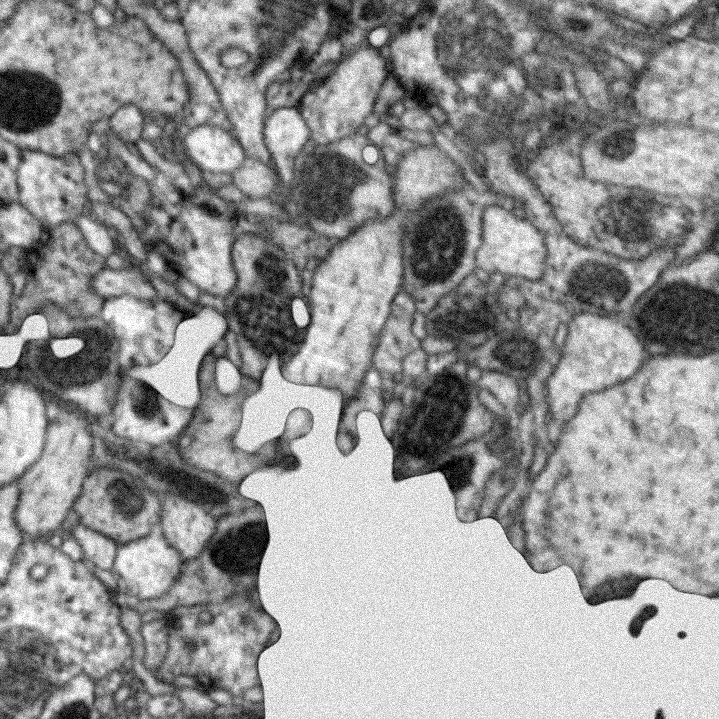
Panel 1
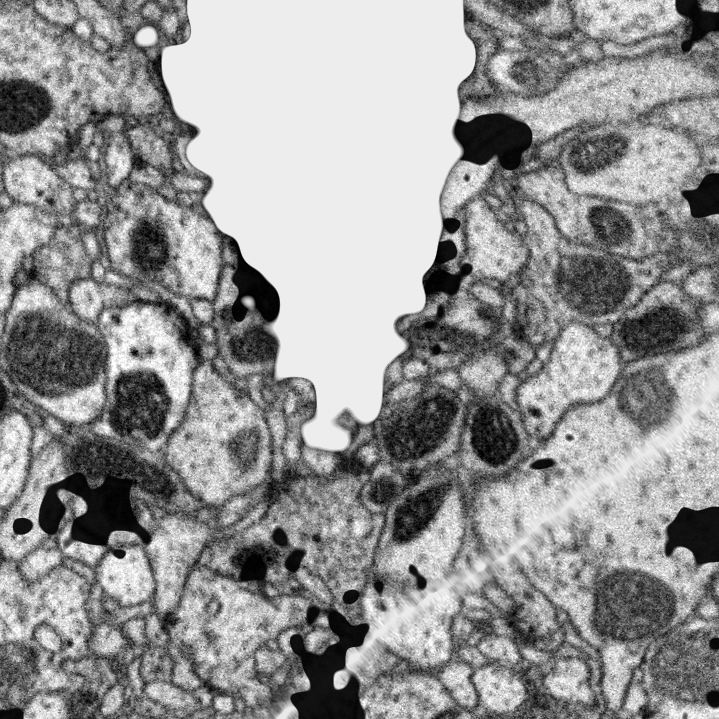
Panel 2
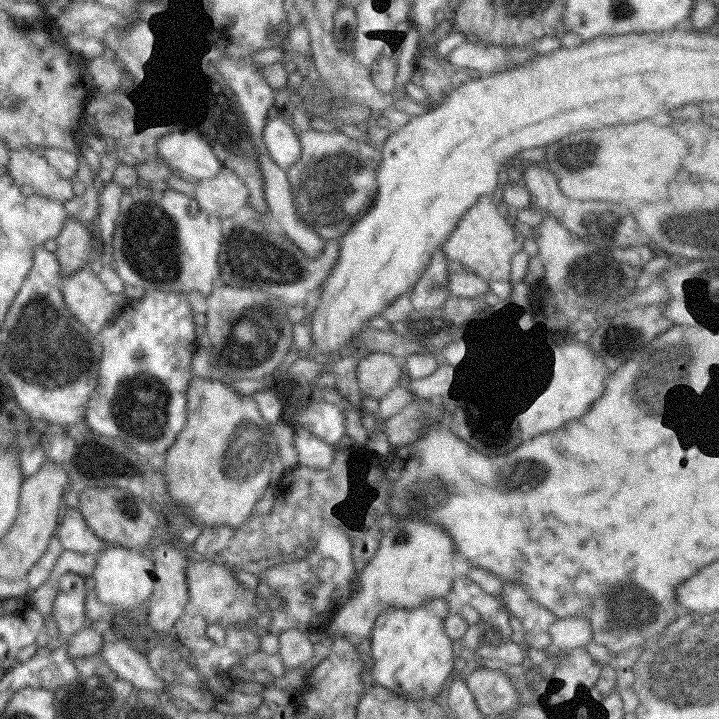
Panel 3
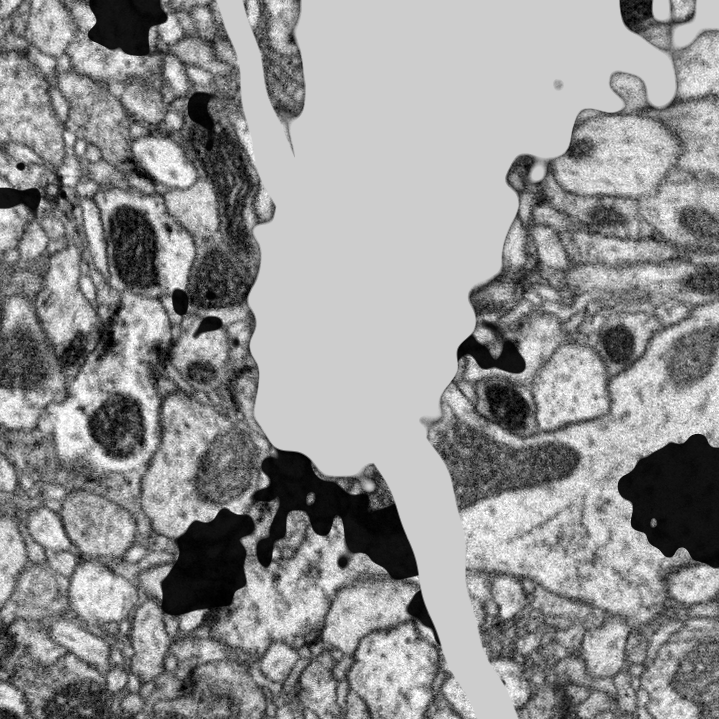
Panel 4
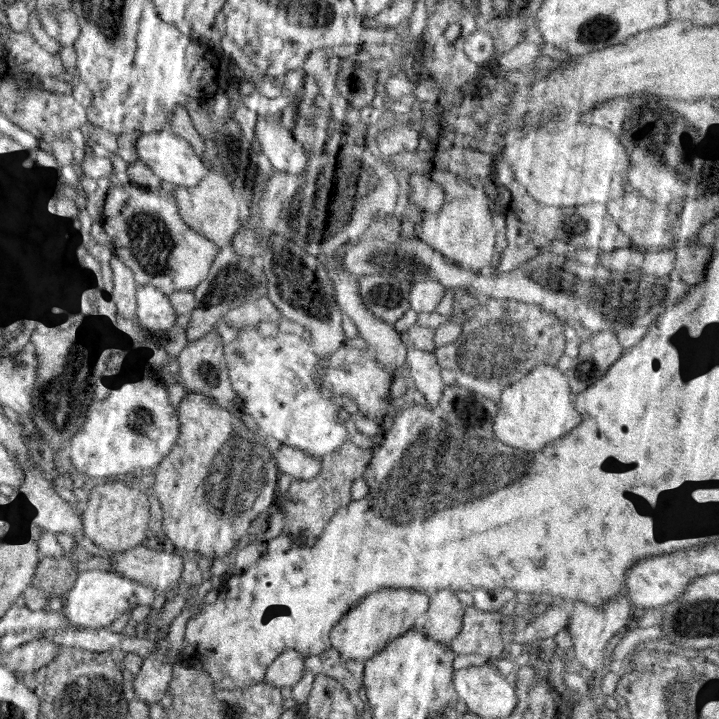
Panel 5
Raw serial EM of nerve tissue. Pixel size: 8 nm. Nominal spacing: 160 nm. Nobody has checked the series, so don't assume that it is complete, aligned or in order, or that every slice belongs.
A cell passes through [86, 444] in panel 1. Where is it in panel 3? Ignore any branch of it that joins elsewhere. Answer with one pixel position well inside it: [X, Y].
[11, 558]

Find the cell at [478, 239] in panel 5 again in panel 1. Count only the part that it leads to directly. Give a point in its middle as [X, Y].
[512, 245]

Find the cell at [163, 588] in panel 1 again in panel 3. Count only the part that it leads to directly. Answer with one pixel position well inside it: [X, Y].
[124, 579]

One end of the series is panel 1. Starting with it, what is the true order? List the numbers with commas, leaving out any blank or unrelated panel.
1, 2, 3, 4, 5

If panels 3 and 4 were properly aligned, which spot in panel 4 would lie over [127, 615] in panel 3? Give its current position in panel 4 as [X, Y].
[115, 620]

